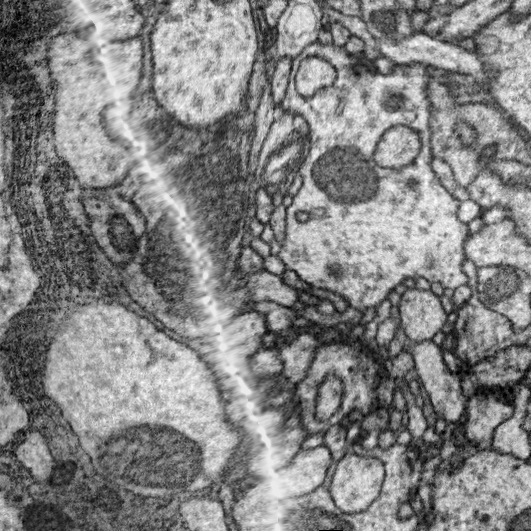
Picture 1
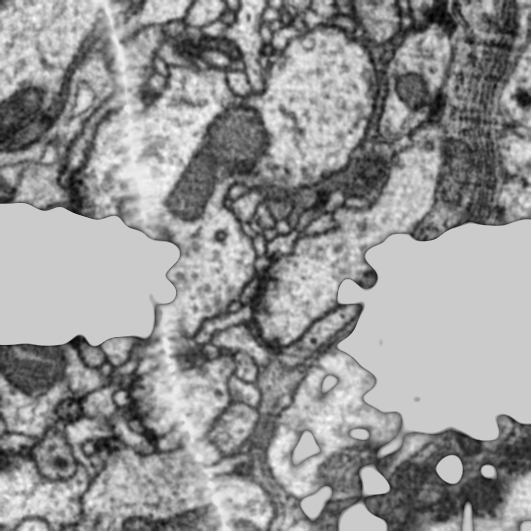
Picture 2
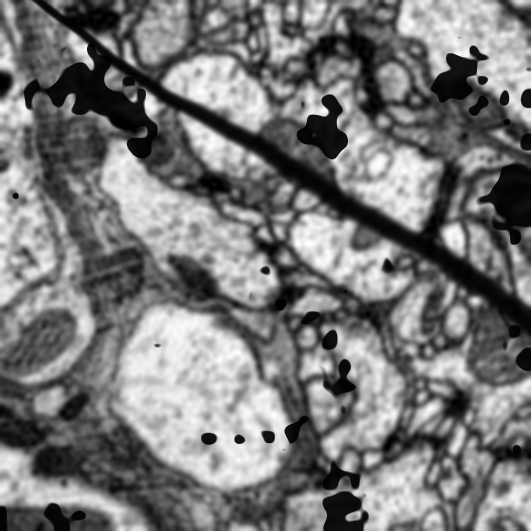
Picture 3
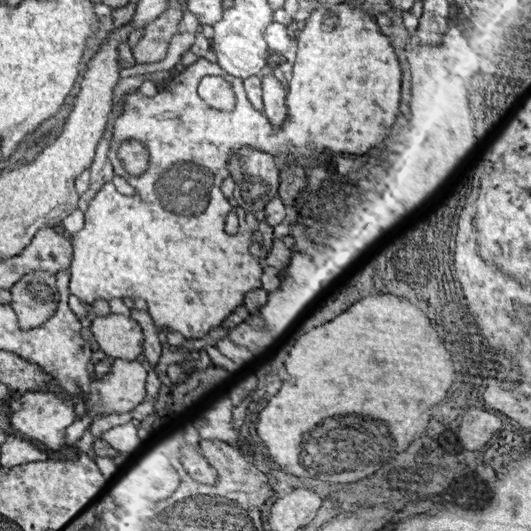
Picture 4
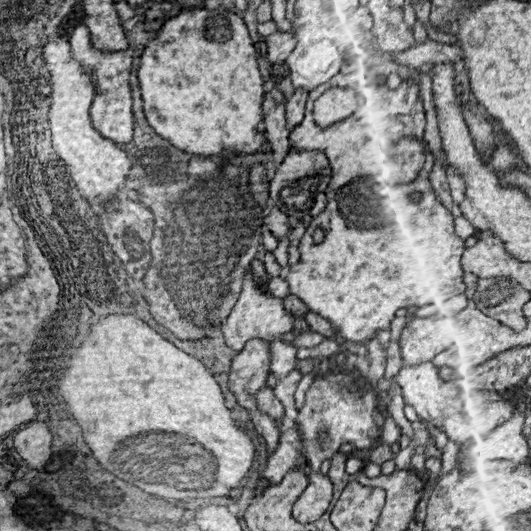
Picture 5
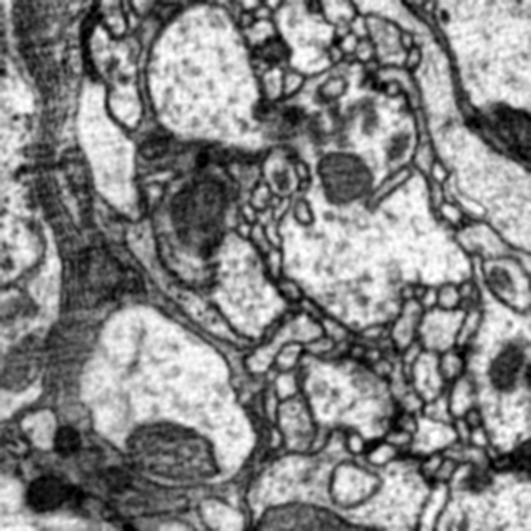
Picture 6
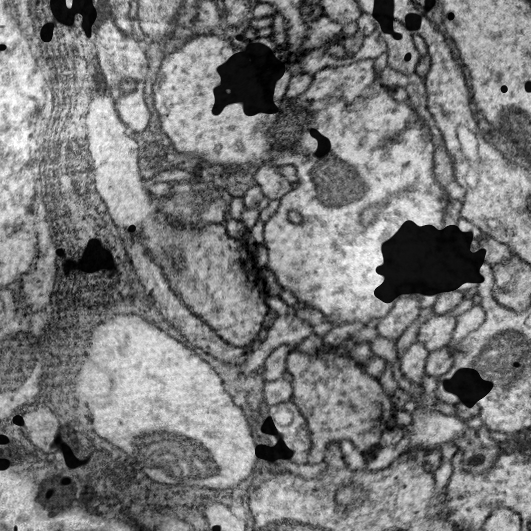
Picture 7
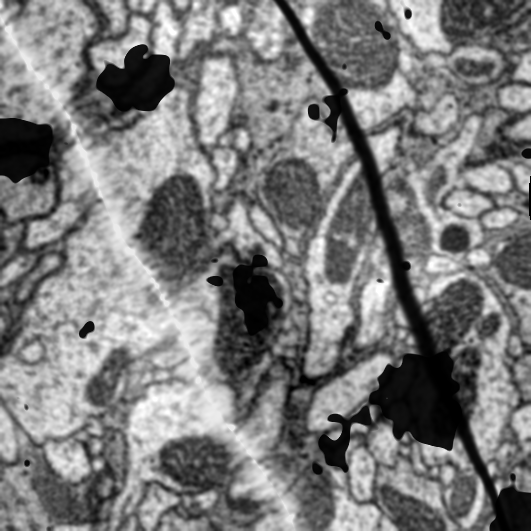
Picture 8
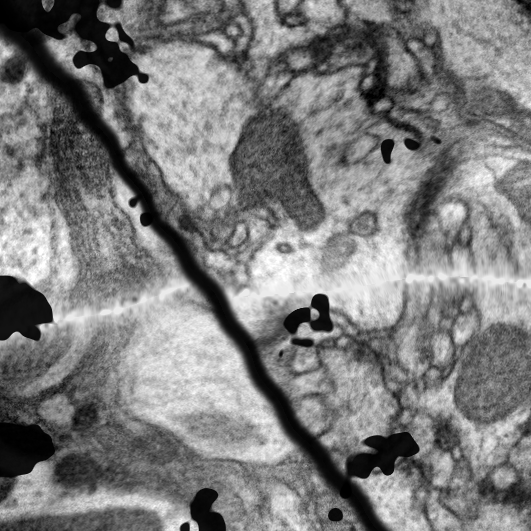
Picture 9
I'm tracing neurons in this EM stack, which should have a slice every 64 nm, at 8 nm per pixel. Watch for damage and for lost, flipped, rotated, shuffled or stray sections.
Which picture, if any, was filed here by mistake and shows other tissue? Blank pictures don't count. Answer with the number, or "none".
8

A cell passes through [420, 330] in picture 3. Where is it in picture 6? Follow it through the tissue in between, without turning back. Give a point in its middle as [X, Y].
[427, 380]

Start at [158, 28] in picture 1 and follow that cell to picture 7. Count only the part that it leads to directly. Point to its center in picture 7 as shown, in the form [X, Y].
[204, 94]

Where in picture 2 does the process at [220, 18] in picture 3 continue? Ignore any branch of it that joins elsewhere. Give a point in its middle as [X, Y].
[322, 3]

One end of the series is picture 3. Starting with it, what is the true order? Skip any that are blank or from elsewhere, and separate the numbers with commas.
3, 9, 2, 7, 6, 4, 5, 1

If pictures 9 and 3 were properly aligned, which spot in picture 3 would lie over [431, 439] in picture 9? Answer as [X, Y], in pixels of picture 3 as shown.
[442, 409]

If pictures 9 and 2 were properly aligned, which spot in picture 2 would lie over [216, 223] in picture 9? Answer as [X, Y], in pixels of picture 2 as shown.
[287, 203]

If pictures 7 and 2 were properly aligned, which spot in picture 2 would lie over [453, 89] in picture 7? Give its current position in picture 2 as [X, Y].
[82, 78]

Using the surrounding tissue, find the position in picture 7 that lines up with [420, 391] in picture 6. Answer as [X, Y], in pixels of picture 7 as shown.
[411, 386]

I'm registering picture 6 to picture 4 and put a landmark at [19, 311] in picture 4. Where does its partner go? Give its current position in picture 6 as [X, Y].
[529, 301]

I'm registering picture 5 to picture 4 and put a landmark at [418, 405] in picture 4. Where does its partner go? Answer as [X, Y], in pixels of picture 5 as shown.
[98, 420]

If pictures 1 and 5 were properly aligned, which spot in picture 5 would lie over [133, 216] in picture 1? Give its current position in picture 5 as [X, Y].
[139, 215]

